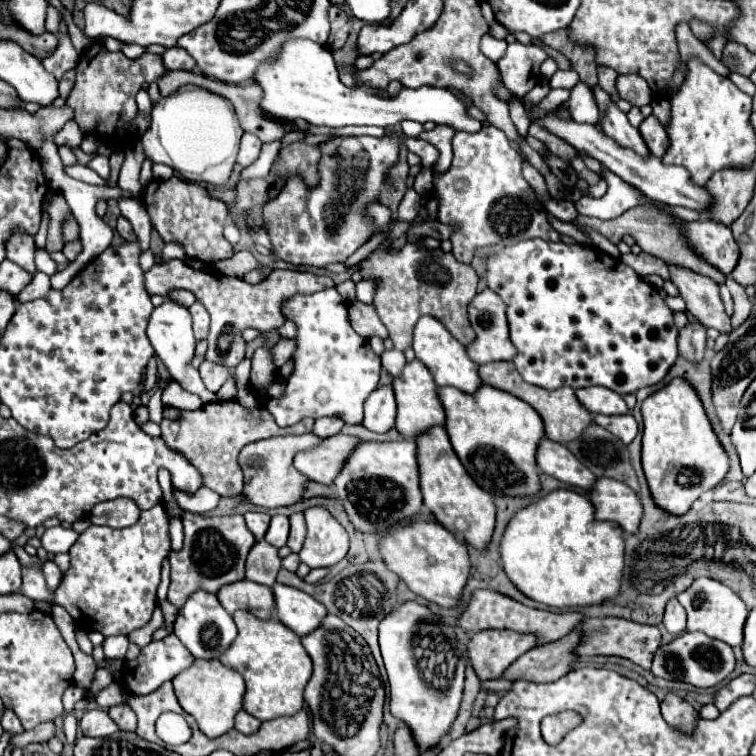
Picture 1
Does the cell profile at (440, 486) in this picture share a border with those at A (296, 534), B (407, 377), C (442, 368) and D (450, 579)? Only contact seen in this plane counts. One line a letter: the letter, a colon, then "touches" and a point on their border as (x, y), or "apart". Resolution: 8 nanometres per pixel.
A: apart
B: touches (429, 429)
C: apart
D: touches (450, 531)

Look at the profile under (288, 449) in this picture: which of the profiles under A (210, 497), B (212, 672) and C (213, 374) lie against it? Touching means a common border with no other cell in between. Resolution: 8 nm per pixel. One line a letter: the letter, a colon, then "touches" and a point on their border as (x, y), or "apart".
A: apart
B: apart
C: apart

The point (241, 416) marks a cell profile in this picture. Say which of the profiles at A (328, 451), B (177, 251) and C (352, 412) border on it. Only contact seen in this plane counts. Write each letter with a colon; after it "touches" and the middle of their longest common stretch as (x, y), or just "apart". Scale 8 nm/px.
A: apart
B: apart
C: touches (284, 426)

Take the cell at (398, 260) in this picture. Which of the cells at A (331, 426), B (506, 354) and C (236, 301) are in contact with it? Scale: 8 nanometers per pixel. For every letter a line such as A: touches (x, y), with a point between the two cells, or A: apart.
A: apart
B: touches (469, 320)
C: apart

